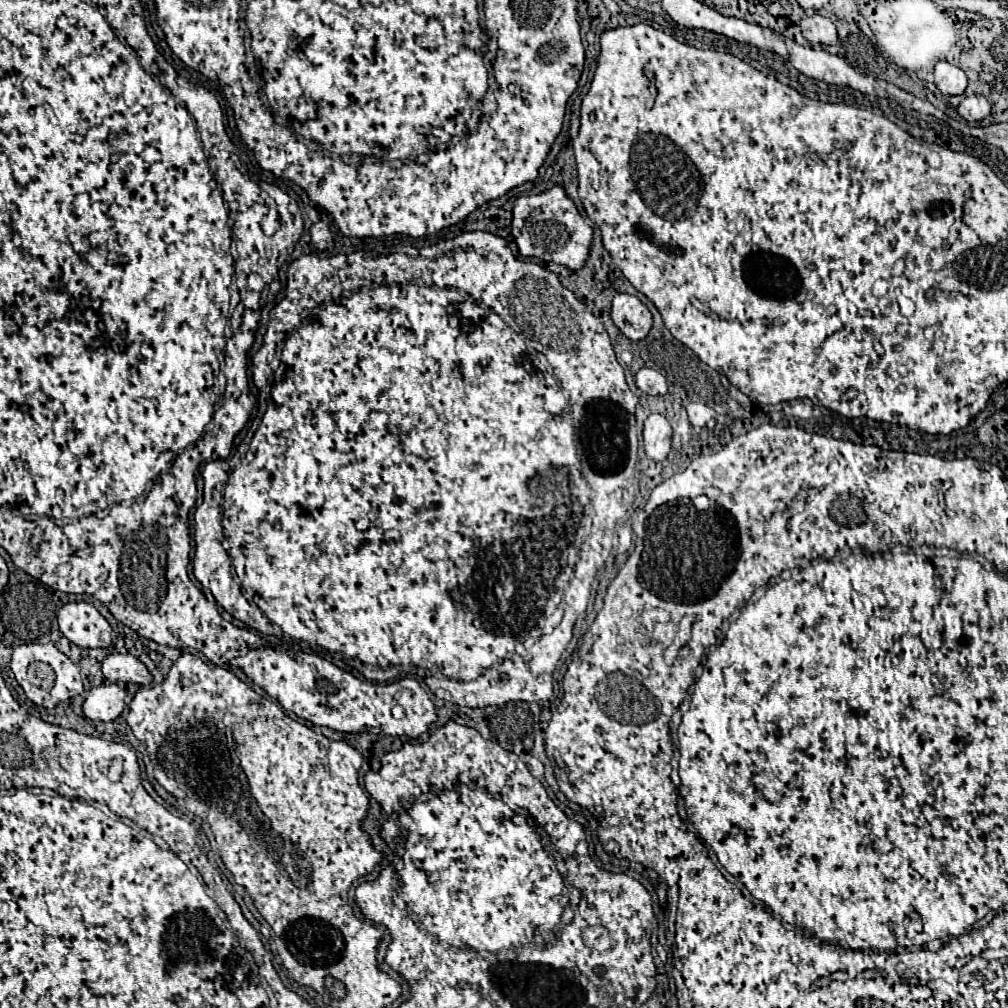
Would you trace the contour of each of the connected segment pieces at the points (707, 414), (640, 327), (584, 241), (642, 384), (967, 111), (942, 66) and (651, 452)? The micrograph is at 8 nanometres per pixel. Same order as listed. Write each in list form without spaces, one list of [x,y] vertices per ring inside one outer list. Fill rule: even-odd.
[[[693,402],[687,406],[687,414],[689,414],[689,422],[695,426],[695,428],[703,428],[707,426],[709,420],[715,418],[715,410],[705,406],[705,404],[699,404],[699,402]]]
[[[617,294],[613,298],[611,318],[629,340],[643,340],[653,326],[649,308],[631,294]]]
[[[559,184],[541,194],[521,196],[515,200],[511,234],[517,242],[521,256],[535,256],[543,262],[563,264],[571,270],[583,268],[593,242],[593,228],[583,220],[577,206]]]
[[[641,368],[635,374],[635,384],[641,392],[651,396],[663,396],[667,394],[667,380],[653,368]]]
[[[973,94],[973,96],[965,96],[963,102],[957,108],[959,116],[965,118],[969,124],[973,122],[981,122],[989,116],[989,100],[981,94]]]
[[[937,62],[935,86],[941,90],[943,96],[957,96],[957,94],[965,92],[967,76],[959,66],[953,66],[949,62]]]
[[[651,414],[645,420],[643,442],[645,442],[647,458],[651,458],[655,462],[661,462],[667,458],[667,454],[671,450],[671,426],[665,416]]]

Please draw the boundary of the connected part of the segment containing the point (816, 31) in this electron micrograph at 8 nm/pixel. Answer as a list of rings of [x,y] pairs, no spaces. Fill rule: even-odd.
[[[807,14],[801,20],[801,30],[803,36],[811,42],[811,44],[823,44],[823,46],[833,46],[837,44],[837,30],[835,24],[827,18],[823,18],[821,14]]]

